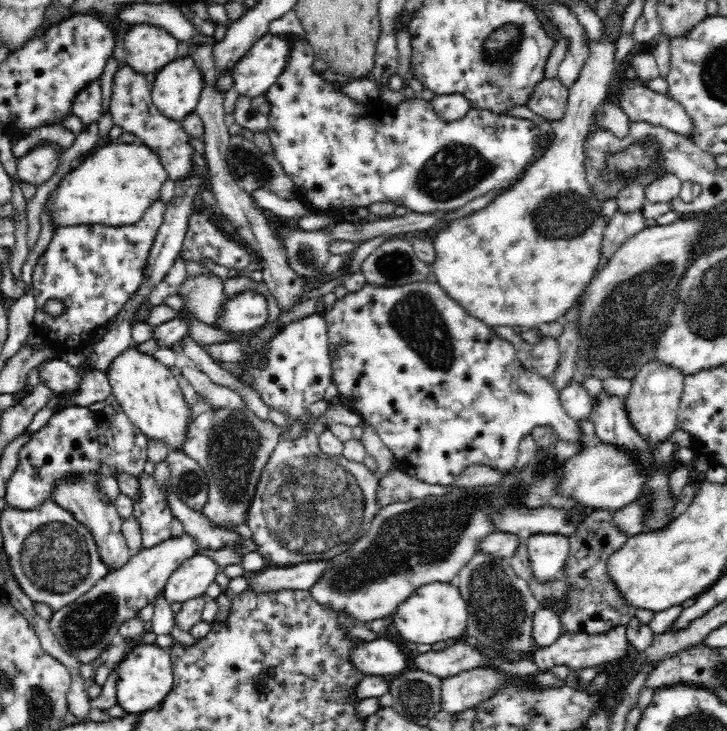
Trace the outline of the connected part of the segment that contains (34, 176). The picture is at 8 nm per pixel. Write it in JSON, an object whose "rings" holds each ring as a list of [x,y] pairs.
{"rings":[[[42,145],[35,148],[28,154],[17,159],[17,178],[23,183],[27,182],[32,186],[40,186],[47,180],[50,180],[58,164],[60,164],[61,157],[56,153],[52,145]]]}

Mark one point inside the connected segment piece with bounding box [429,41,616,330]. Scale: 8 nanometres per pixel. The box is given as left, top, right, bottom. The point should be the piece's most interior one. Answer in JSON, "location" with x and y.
{"location":[524,260]}

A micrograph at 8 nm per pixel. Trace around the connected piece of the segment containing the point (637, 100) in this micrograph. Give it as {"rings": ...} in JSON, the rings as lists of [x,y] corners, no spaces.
{"rings":[[[625,80],[622,95],[619,96],[620,106],[628,115],[630,122],[650,123],[661,126],[692,139],[694,121],[682,104],[676,102],[668,94],[658,93],[634,85],[634,80]]]}

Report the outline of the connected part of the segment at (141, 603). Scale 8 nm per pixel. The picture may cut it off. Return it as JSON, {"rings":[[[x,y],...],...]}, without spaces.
{"rings":[[[184,531],[180,536],[172,536],[152,548],[143,548],[138,554],[131,555],[120,570],[110,571],[84,596],[54,612],[48,624],[60,646],[78,657],[82,664],[98,663],[104,650],[112,644],[119,625],[148,606],[156,593],[162,592],[168,577],[178,565],[196,554],[200,554],[200,543]]]}

